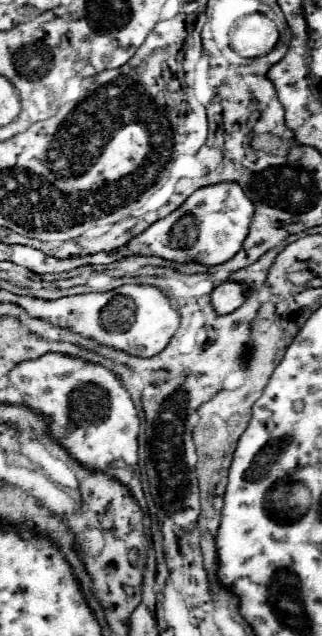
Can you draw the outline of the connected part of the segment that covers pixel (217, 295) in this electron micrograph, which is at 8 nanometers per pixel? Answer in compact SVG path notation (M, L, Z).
M227 281L213 289L211 305L217 315L227 315L227 313L233 313L243 303L243 295L245 295L243 285Z

